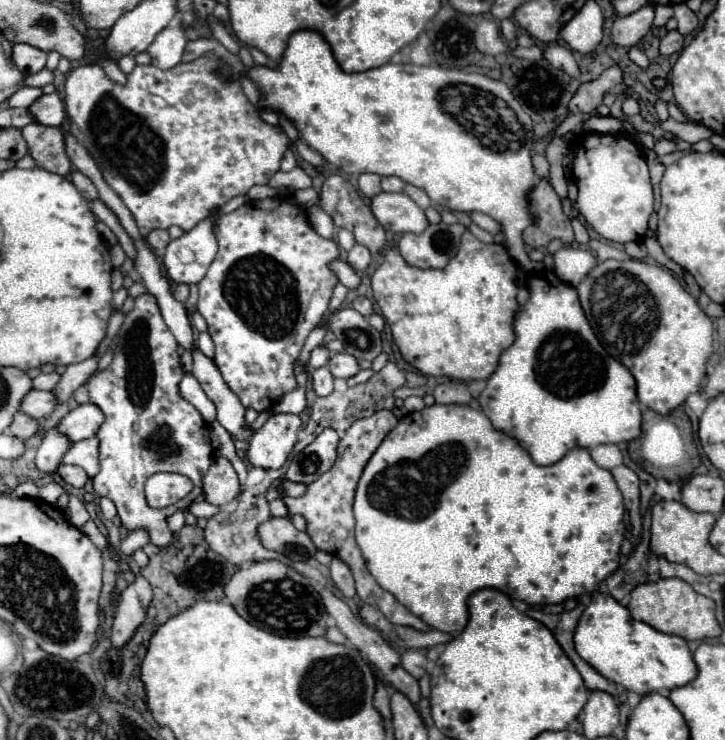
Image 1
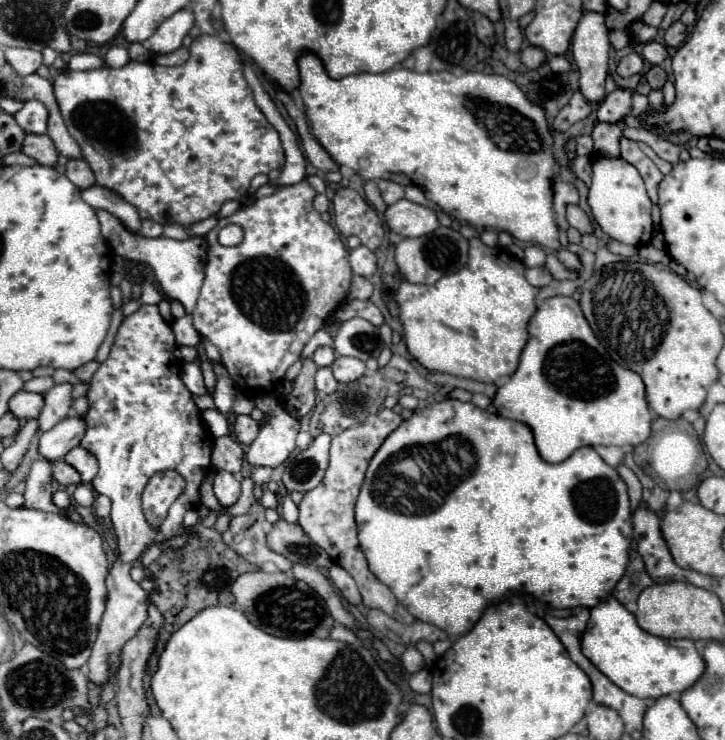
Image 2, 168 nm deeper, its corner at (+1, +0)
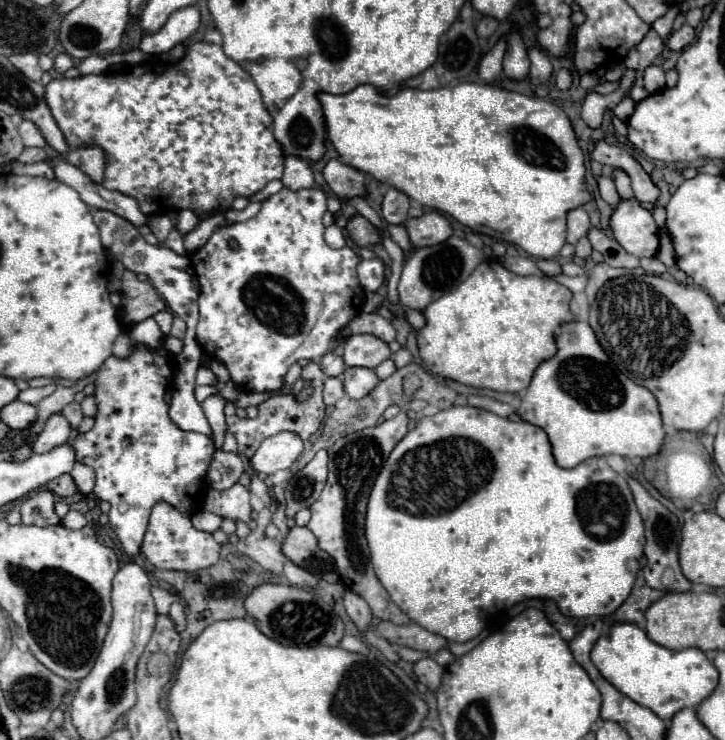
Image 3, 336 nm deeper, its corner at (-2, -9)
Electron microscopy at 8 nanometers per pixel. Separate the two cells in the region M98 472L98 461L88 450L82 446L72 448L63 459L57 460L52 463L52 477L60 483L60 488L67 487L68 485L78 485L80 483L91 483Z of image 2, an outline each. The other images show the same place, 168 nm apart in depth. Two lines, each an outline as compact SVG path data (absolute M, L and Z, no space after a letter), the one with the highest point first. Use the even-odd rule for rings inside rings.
M82 446L72 448L63 459L64 462L70 464L70 466L80 473L82 483L91 483L98 472L98 461L96 461L96 457L85 448L82 448Z
M64 459L52 463L52 477L60 483L60 488L82 483L80 473L70 464L64 462Z

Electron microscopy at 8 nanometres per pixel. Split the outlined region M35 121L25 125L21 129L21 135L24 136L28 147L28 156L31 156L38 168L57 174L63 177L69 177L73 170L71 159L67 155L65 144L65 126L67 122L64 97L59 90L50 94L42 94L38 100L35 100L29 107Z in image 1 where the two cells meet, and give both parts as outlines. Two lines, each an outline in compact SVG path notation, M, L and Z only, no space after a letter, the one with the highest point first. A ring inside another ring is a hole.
M59 90L50 94L42 94L29 107L35 121L44 126L65 126L67 122L64 97Z
M31 122L21 129L31 156L38 168L69 177L73 170L71 159L67 155L65 144L65 128L59 126L44 126L39 122Z

